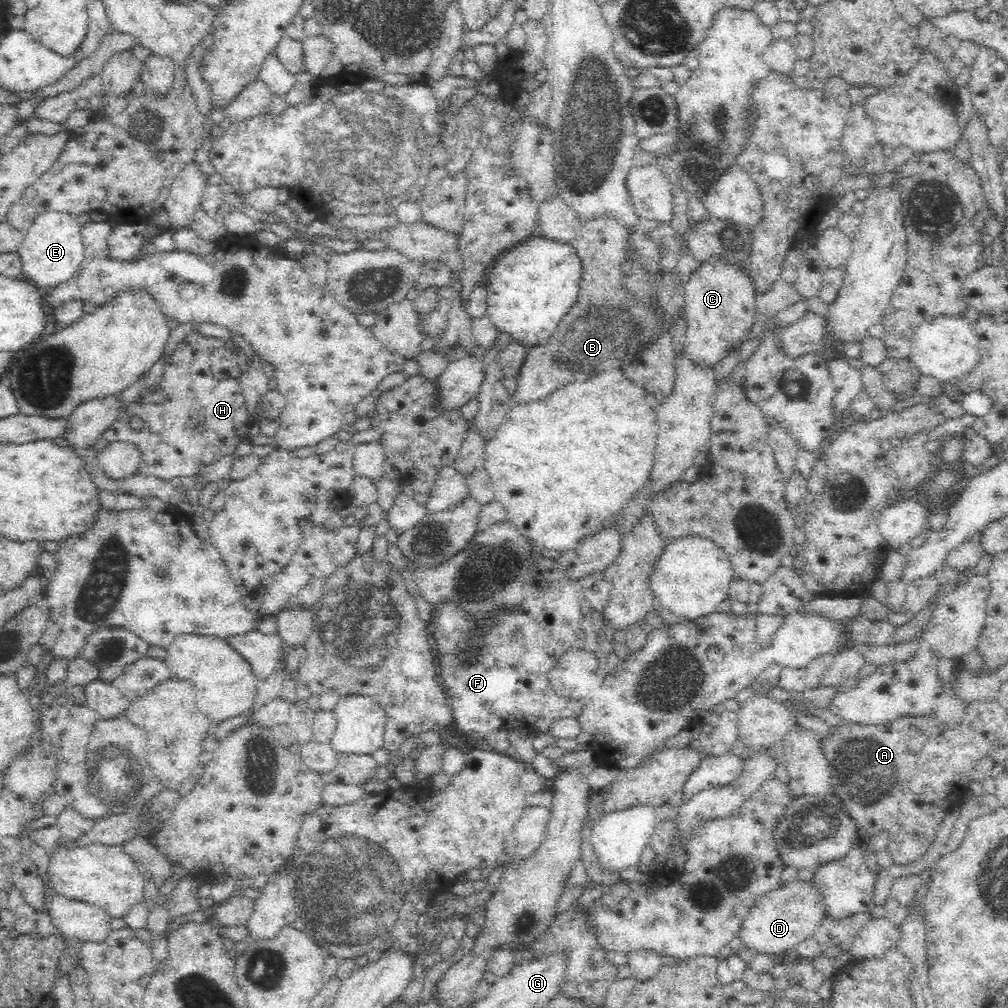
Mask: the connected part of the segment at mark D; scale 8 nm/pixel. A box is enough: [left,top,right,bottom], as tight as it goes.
[738,879,827,958]

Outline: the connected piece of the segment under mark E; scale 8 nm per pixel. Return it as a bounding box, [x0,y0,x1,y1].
[17,211,83,288]

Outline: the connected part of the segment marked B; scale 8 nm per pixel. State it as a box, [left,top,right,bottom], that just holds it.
[514,212,684,402]

